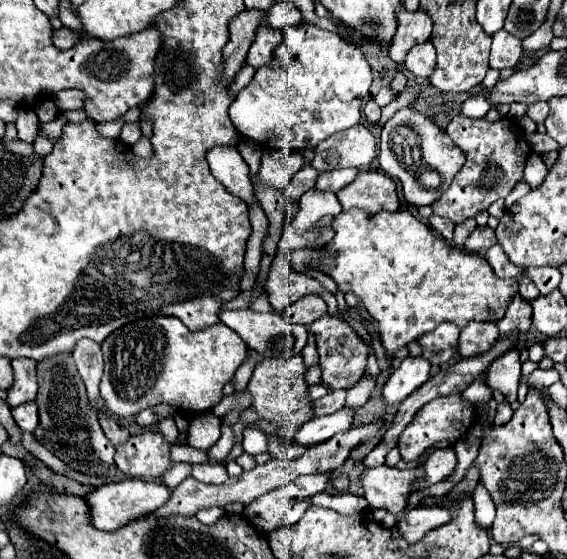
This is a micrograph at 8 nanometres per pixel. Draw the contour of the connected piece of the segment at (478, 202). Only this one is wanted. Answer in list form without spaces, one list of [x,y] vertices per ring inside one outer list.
[[[459,115],[449,121],[445,131],[451,135],[453,143],[463,149],[467,161],[455,175],[449,189],[431,207],[435,215],[449,217],[457,225],[475,217],[479,211],[487,211],[493,201],[505,199],[511,193],[515,183],[523,179],[523,167],[527,155],[531,153],[531,145],[521,127],[511,119],[493,123],[487,119],[469,119]]]

